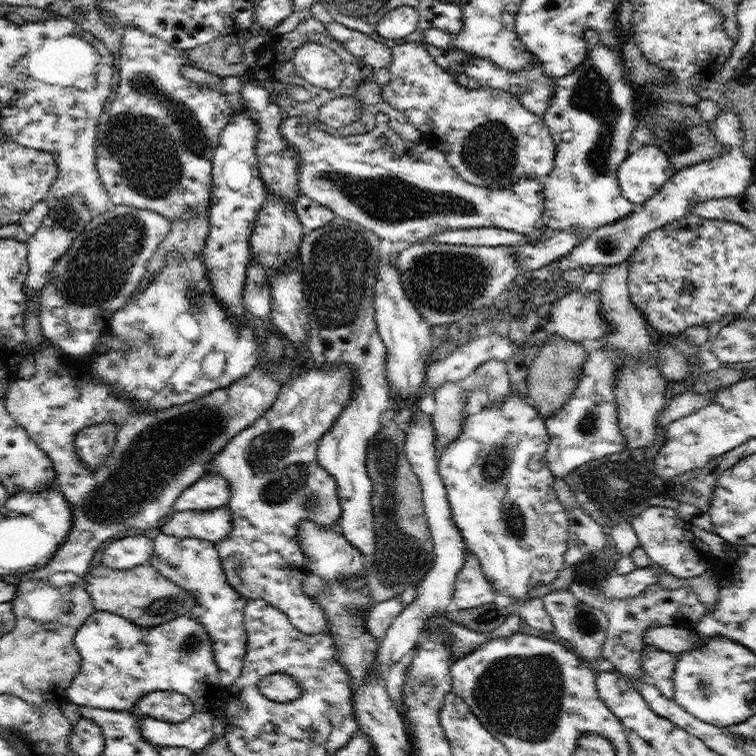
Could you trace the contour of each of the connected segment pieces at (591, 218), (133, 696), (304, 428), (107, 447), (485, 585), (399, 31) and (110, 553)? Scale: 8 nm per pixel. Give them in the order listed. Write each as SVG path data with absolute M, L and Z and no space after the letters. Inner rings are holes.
M619 16L615 18L619 44L605 46L600 44L599 33L594 30L584 32L584 41L589 48L587 59L570 74L555 79L555 89L550 106L542 116L549 128L555 146L555 161L552 172L542 182L543 211L542 223L550 233L557 231L574 231L580 242L586 240L590 233L605 224L622 220L634 211L632 204L623 194L617 179L617 170L621 162L629 155L631 132L638 122L632 106L634 87L625 79L620 46L627 36L619 28Z
M94 611L78 629L74 637L76 650L81 656L80 672L67 688L68 702L104 710L133 710L140 698L154 691L176 691L191 700L194 713L182 722L155 720L146 716L140 720L140 734L146 742L157 747L185 747L193 752L202 752L214 738L215 710L220 698L218 665L213 651L213 642L204 627L189 614L155 627L140 627L121 616L106 611Z
M331 364L324 371L316 368L310 368L308 372L294 378L281 386L279 395L276 397L274 404L262 413L262 416L251 424L248 428L240 431L236 436L228 441L228 444L216 455L212 457L209 462L209 469L207 472L217 472L221 474L229 484L231 495L227 506L231 509L230 515L232 515L231 531L225 539L219 540L215 543L215 547L219 552L222 568L225 572L226 578L230 583L230 586L234 588L236 592L239 592L247 600L265 600L268 604L274 606L278 610L281 610L288 616L290 622L304 634L318 634L325 633L329 630L329 622L326 618L326 613L322 610L322 607L308 595L304 593L302 589L302 582L306 580L309 570L309 560L305 555L305 552L301 549L301 544L298 540L299 526L302 521L312 521L322 526L332 526L340 521L340 515L342 515L342 507L338 498L338 483L336 479L317 461L317 448L320 439L326 434L326 431L334 424L334 421L338 418L340 412L346 405L349 404L351 396L353 395L356 381L354 381L354 369L347 364Z
M106 421L82 428L74 439L74 448L80 462L88 468L98 468L105 464L117 441L117 426L114 421Z
M468 551L462 568L455 576L453 601L460 610L494 602L495 588L483 575L479 560Z
M399 6L385 14L378 24L378 34L382 38L404 41L417 30L419 12L411 6Z
M133 535L115 539L104 554L99 554L97 563L110 568L128 570L148 563L154 552L154 539L145 535Z

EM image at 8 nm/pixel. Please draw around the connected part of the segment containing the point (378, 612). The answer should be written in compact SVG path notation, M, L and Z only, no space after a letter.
M405 595L394 596L386 602L380 602L372 606L365 618L365 627L369 633L380 642L385 637L385 632L390 628L394 619L404 608Z

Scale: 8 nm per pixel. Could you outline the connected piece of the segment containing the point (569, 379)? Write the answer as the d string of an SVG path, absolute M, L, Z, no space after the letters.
M554 337L542 344L540 353L528 370L528 397L526 398L539 412L542 420L550 418L570 400L578 385L578 377L582 373L587 356L589 356L588 345L564 337Z

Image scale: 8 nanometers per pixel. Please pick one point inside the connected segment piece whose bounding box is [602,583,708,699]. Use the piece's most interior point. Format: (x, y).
(629, 618)

